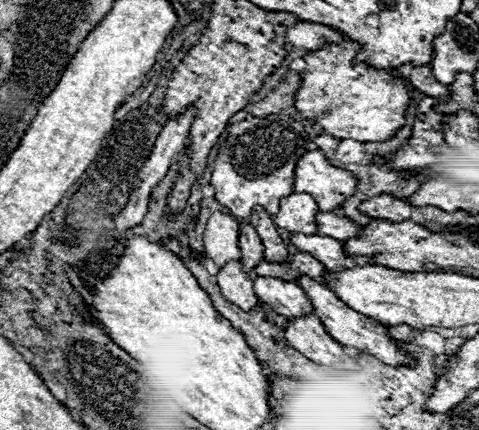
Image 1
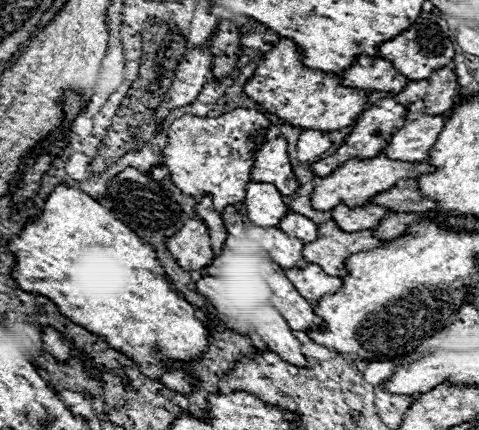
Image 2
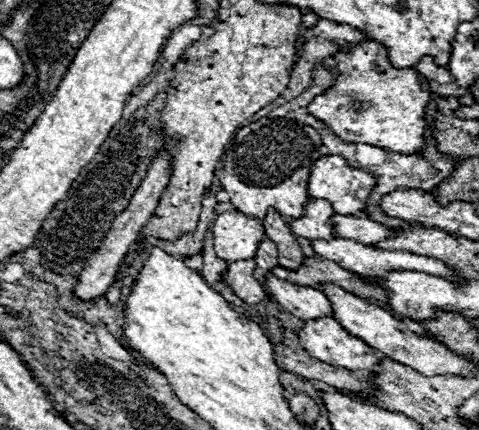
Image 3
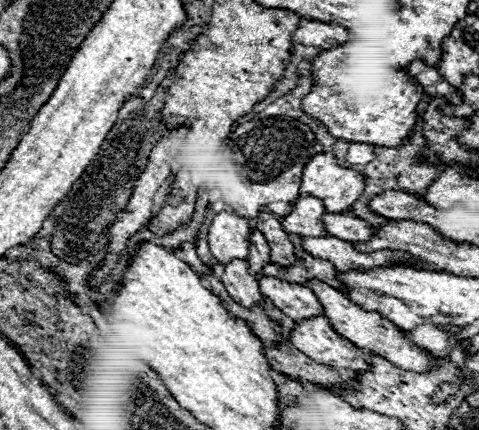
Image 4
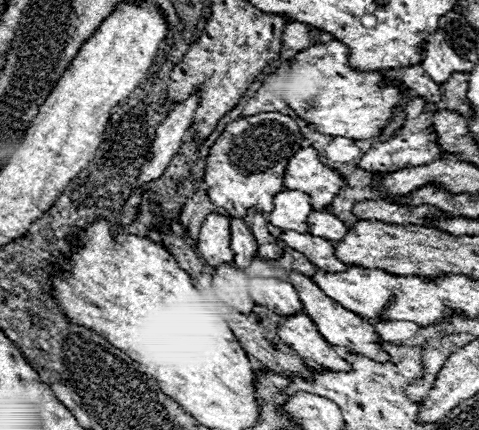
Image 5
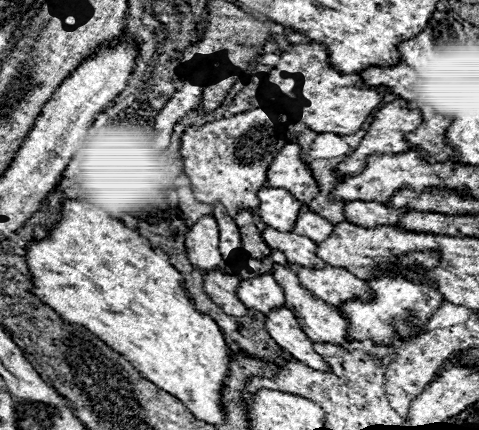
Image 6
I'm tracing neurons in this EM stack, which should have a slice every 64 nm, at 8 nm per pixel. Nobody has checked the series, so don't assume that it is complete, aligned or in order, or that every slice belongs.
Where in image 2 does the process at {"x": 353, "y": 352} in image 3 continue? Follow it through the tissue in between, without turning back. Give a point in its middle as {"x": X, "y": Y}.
{"x": 275, "y": 333}

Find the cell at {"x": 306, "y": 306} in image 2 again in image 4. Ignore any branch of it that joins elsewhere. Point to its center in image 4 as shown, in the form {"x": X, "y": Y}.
{"x": 369, "y": 331}

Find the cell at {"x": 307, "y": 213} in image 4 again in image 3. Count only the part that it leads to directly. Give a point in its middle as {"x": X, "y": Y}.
{"x": 317, "y": 223}

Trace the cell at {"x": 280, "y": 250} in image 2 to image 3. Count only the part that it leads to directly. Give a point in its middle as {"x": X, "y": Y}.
{"x": 354, "y": 255}

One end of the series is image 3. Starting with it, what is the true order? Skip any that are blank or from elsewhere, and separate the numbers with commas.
3, 4, 1, 5, 6, 2

